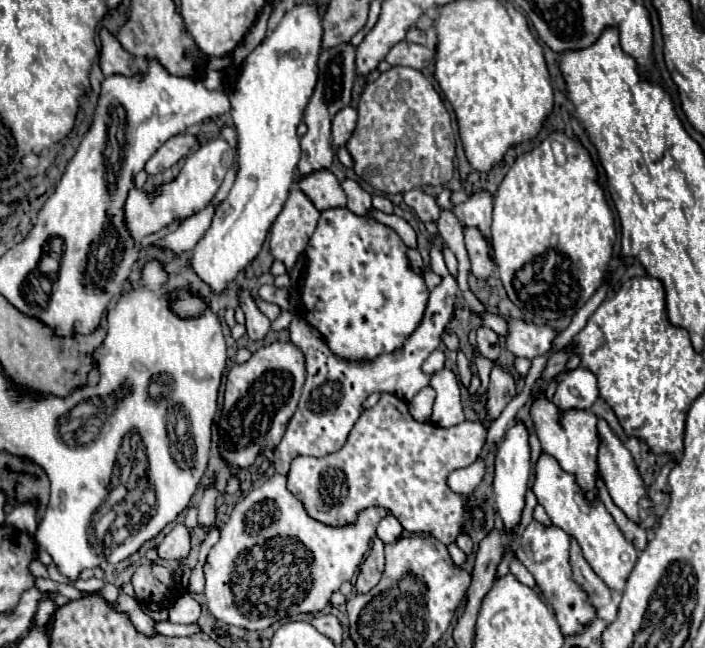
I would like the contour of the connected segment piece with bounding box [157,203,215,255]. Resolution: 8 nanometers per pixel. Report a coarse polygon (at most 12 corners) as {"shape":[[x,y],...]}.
{"shape":[[215,205],[189,215],[157,241],[177,255],[195,247],[209,229]]}

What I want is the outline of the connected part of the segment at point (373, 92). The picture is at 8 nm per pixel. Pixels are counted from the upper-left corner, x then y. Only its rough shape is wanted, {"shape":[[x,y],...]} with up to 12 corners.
{"shape":[[421,71],[365,85],[347,143],[381,193],[453,177],[451,117]]}

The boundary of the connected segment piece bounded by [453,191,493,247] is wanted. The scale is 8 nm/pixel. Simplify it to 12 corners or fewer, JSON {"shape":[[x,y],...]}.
{"shape":[[479,191],[453,209],[465,227],[477,227],[491,247],[493,197]]}

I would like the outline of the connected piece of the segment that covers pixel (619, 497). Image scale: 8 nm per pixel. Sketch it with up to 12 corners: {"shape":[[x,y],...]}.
{"shape":[[597,421],[599,473],[613,503],[639,521],[645,485],[629,449]]}

